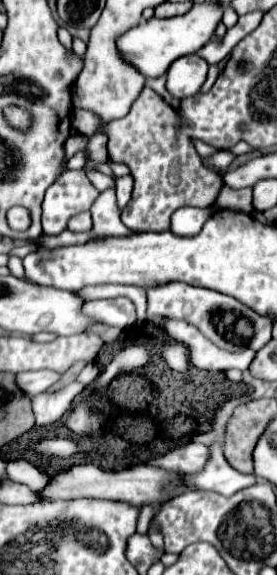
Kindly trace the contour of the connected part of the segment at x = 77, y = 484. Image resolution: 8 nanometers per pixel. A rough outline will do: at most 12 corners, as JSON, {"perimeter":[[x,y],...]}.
{"perimeter":[[76,465],[42,491],[54,499],[158,503],[174,477],[136,465]]}

